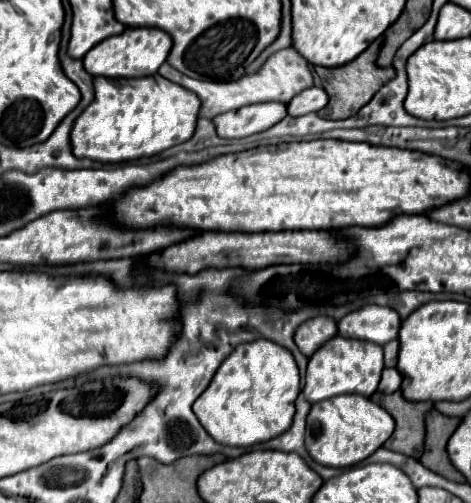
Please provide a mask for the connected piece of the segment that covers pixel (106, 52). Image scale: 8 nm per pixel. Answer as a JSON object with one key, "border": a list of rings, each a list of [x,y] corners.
{"border":[[[126,27],[122,35],[112,35],[84,55],[84,69],[94,77],[148,77],[158,71],[172,49],[172,39],[156,27]]]}

